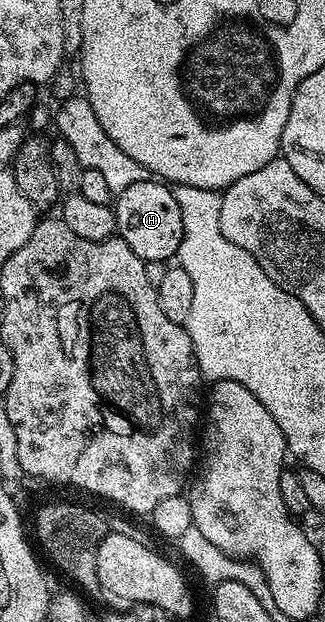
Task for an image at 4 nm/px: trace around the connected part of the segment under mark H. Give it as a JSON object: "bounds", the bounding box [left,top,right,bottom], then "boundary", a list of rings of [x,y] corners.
{"bounds":[114,178,184,262],"boundary":[[[149,178],[142,182],[134,182],[134,186],[126,186],[126,190],[122,190],[115,197],[114,211],[120,239],[128,243],[130,250],[134,250],[134,254],[138,254],[140,260],[168,262],[175,257],[184,231],[178,202],[167,183]]]}

